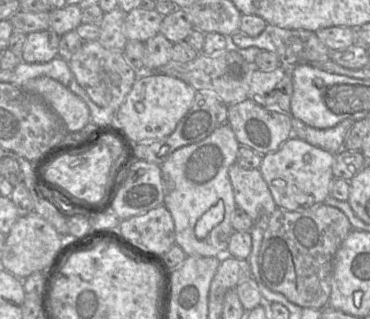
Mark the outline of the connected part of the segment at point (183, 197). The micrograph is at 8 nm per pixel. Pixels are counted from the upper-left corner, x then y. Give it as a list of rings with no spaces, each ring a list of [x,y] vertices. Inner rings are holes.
[[[226,123],[204,140],[175,150],[161,165],[165,192],[163,205],[173,218],[176,244],[187,256],[222,257],[227,253],[229,237],[233,232],[231,216],[236,209],[229,168],[237,162],[240,146],[231,126]]]

